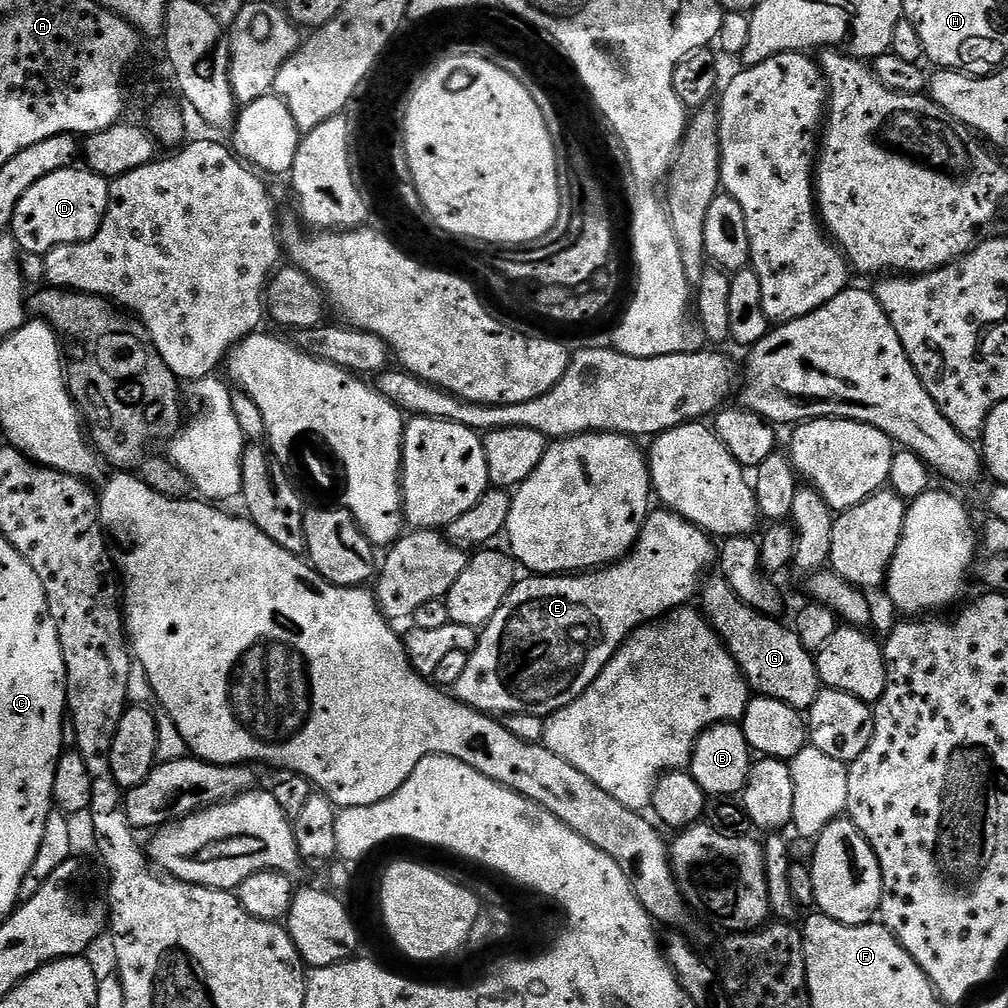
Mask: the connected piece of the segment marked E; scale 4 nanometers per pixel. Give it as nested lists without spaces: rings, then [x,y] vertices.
[[[653,511],[649,515],[631,552],[624,559],[617,560],[614,564],[589,570],[583,574],[532,574],[527,577],[529,580],[524,580],[524,578],[517,579],[511,594],[505,598],[504,605],[488,619],[487,624],[483,625],[482,631],[479,633],[476,641],[476,648],[470,653],[466,662],[466,671],[462,674],[462,678],[458,678],[458,682],[454,686],[456,699],[461,700],[464,704],[469,704],[471,708],[477,708],[480,712],[495,714],[500,718],[513,716],[514,714],[534,714],[535,716],[545,718],[551,717],[558,710],[570,706],[570,702],[574,702],[587,690],[594,682],[594,678],[598,678],[598,674],[602,674],[606,662],[610,662],[610,658],[614,658],[614,654],[619,650],[621,644],[633,632],[643,628],[645,624],[651,624],[661,618],[667,617],[675,609],[685,607],[691,601],[688,599],[695,592],[697,595],[701,591],[702,579],[700,580],[700,575],[711,564],[713,567],[717,563],[718,548],[714,543],[713,537],[703,532],[698,526],[691,524],[686,518],[679,516],[677,512],[659,511]]]

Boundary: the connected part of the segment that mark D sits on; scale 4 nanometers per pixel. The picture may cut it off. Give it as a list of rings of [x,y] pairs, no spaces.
[[[84,166],[46,174],[22,194],[10,225],[11,235],[25,253],[33,252],[36,258],[63,244],[81,244],[94,238],[108,209],[108,185],[105,177]]]

